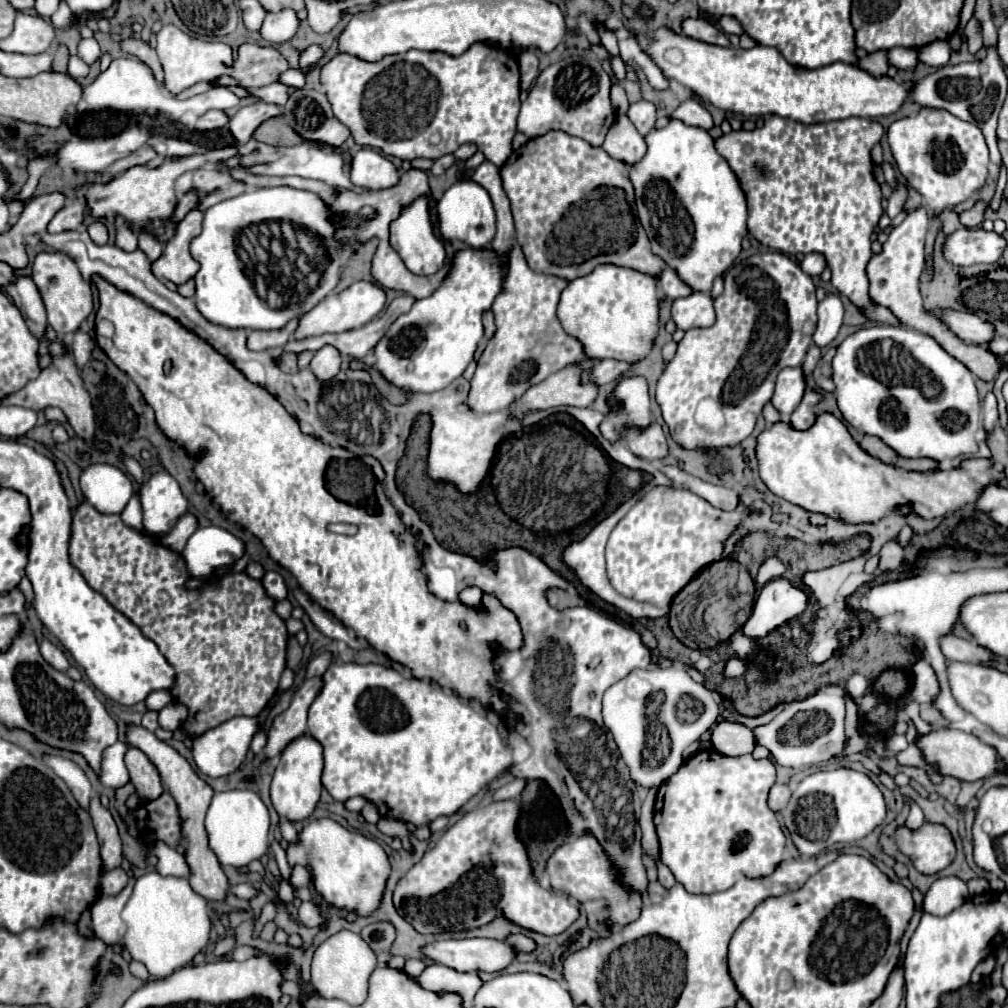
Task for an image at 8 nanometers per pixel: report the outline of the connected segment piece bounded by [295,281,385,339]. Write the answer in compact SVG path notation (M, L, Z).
M357 281L337 295L327 295L315 309L311 309L307 315L303 315L299 319L295 339L315 337L315 335L323 335L323 333L343 333L349 329L363 327L365 323L375 319L383 307L385 307L385 291L377 283Z

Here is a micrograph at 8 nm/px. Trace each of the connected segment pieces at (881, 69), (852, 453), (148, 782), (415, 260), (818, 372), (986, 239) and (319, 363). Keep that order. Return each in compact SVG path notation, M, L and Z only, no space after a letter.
M875 51L875 53L869 53L867 57L863 57L859 61L861 69L869 71L871 75L885 75L887 69L889 69L889 57L887 57L887 51Z
M831 413L817 415L817 421L807 431L795 431L789 423L775 423L765 429L757 439L757 459L759 459L759 475L763 483L777 497L805 509L811 513L821 513L831 519L841 519L843 523L877 523L889 511L897 511L903 505L911 505L911 513L923 519L935 519L947 513L953 513L965 505L977 503L977 495L991 485L1001 483L1005 479L1005 471L997 471L993 459L965 459L959 467L943 471L903 471L893 465L887 465L869 453L865 453L855 439L849 435L847 427L833 417Z
M129 747L125 753L125 765L129 769L131 783L135 785L141 799L157 799L163 793L159 771L141 749Z
M425 195L415 199L411 205L405 205L401 209L401 215L395 221L391 221L389 231L391 231L389 233L391 247L399 253L399 257L403 259L405 267L411 273L415 273L415 275L433 275L439 269L443 269L447 251L445 251L443 241L435 235L431 213L429 213L429 199Z
M831 347L821 359L819 359L819 363L817 363L817 367L815 367L815 371L813 371L813 381L815 381L815 385L819 387L819 389L823 389L823 391L833 391L835 389L835 384L833 379L831 379L831 359L833 359L833 355L836 354L836 348Z
M959 229L947 235L943 255L953 265L995 263L1005 249L1005 239L983 229Z
M331 345L321 347L311 361L311 371L319 383L329 383L329 379L333 379L333 375L337 375L337 371L341 371L339 351Z

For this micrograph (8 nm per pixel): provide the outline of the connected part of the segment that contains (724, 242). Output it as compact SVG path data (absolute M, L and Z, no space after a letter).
M671 119L665 129L655 129L645 135L645 141L645 157L629 171L629 179L635 187L637 217L647 231L653 253L659 255L693 291L709 293L713 279L723 275L741 253L741 241L747 235L745 195L735 173L715 151L713 137L705 129L689 127L683 121Z

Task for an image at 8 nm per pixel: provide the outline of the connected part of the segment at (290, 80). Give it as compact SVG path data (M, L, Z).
M287 69L281 77L279 77L281 83L289 85L289 87L303 87L305 85L305 75L299 71L299 69Z

